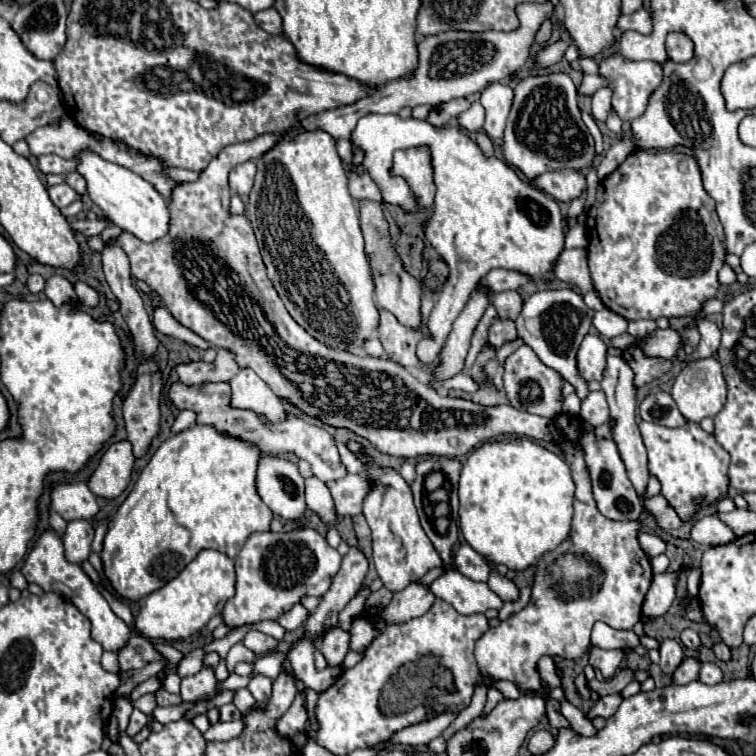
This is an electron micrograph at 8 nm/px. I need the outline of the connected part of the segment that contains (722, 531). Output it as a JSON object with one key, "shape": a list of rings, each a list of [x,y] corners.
{"shape":[[[716,515],[698,517],[694,521],[690,535],[696,543],[704,543],[704,545],[726,545],[736,539],[734,531],[724,521],[720,521]]]}

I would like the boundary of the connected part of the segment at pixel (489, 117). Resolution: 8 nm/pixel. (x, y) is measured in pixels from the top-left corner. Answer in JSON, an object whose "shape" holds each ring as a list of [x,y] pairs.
{"shape":[[[490,83],[480,97],[482,107],[486,109],[486,121],[484,121],[484,133],[492,139],[498,141],[502,137],[504,131],[504,123],[506,123],[506,115],[510,111],[510,103],[512,103],[514,91],[512,87],[504,85],[504,83]]]}

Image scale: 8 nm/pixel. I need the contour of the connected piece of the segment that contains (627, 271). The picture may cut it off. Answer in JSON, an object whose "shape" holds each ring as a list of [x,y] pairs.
{"shape":[[[640,149],[632,155],[628,155],[626,161],[610,177],[606,177],[600,185],[602,185],[602,191],[596,191],[596,203],[588,211],[586,235],[588,235],[588,267],[592,273],[594,289],[598,291],[602,303],[628,321],[630,319],[658,319],[658,317],[668,317],[668,319],[672,319],[672,317],[678,317],[678,319],[698,317],[704,303],[712,297],[716,297],[716,293],[720,289],[718,271],[722,269],[724,259],[726,259],[724,229],[722,229],[722,223],[720,223],[718,213],[716,213],[716,203],[706,193],[706,189],[702,185],[698,161],[692,155],[680,153],[680,151],[646,151],[646,149]]]}

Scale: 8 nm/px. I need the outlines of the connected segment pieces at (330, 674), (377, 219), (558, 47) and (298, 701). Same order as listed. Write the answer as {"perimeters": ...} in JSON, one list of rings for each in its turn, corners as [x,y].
{"perimeters":[[[[298,639],[292,649],[288,651],[288,657],[292,661],[294,675],[308,687],[316,691],[326,691],[334,679],[340,675],[340,669],[322,669],[318,671],[314,667],[314,649],[316,641],[312,639]]],[[[360,201],[360,227],[364,233],[364,241],[366,241],[366,253],[370,253],[370,265],[372,271],[376,275],[376,303],[390,311],[404,327],[410,329],[418,329],[422,323],[420,317],[420,283],[402,269],[396,251],[392,249],[390,243],[390,233],[388,233],[388,223],[384,221],[380,203],[376,201]]],[[[558,39],[556,43],[550,43],[550,45],[542,47],[542,49],[536,53],[538,65],[540,65],[540,67],[548,67],[548,65],[552,65],[552,63],[562,61],[566,47],[568,47],[568,41],[564,41],[564,39]]],[[[306,689],[300,691],[290,707],[290,711],[286,711],[286,715],[276,723],[276,731],[282,737],[292,739],[298,731],[302,731],[306,727]]]]}

